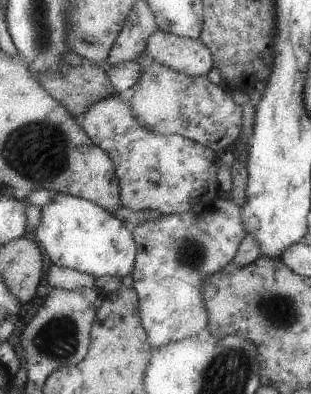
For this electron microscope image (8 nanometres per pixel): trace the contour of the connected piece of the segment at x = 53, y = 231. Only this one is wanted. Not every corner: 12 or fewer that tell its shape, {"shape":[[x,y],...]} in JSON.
{"shape":[[55,193],[30,234],[51,264],[120,279],[137,243],[89,201]]}

